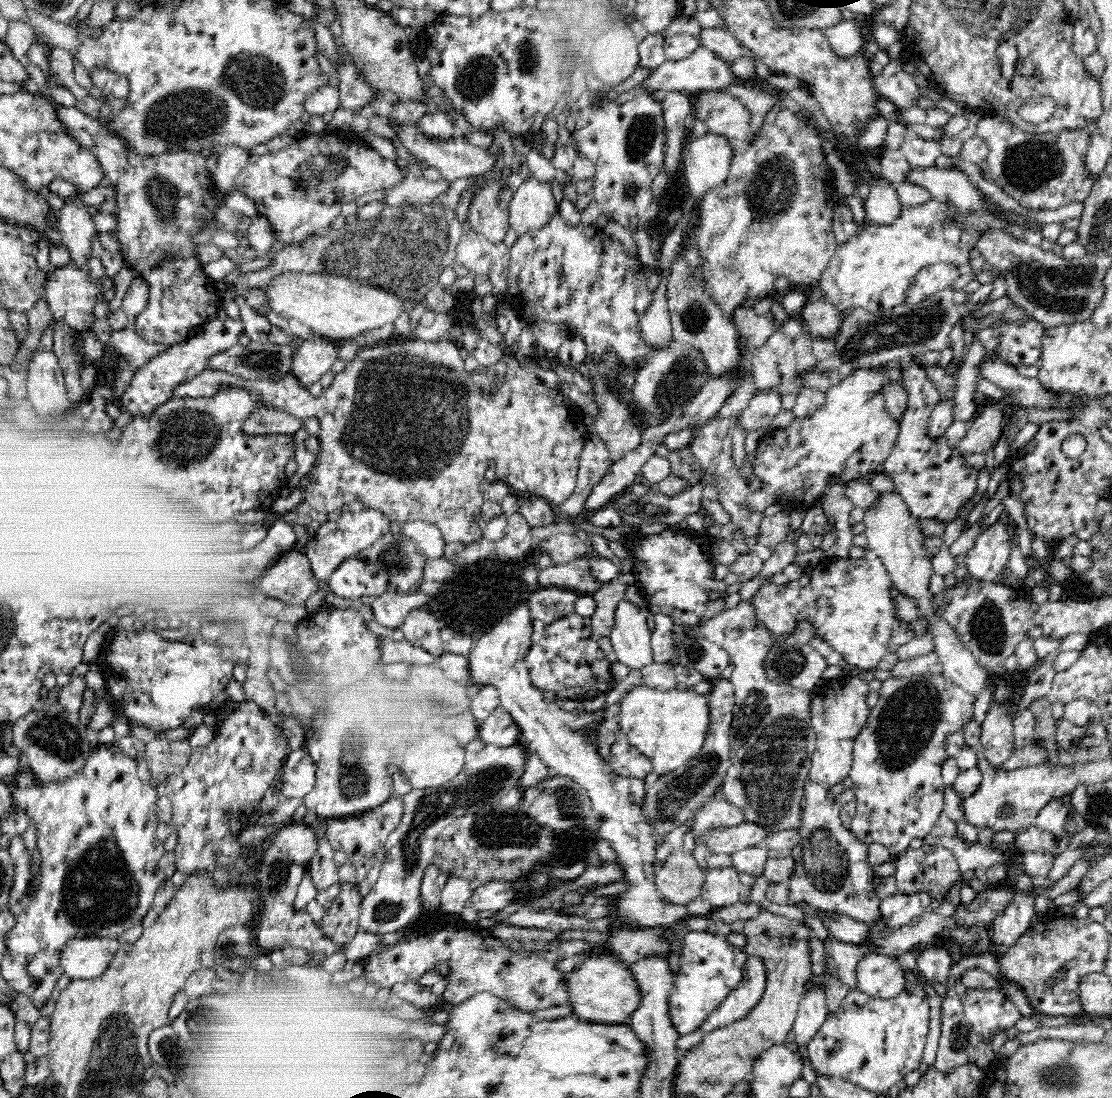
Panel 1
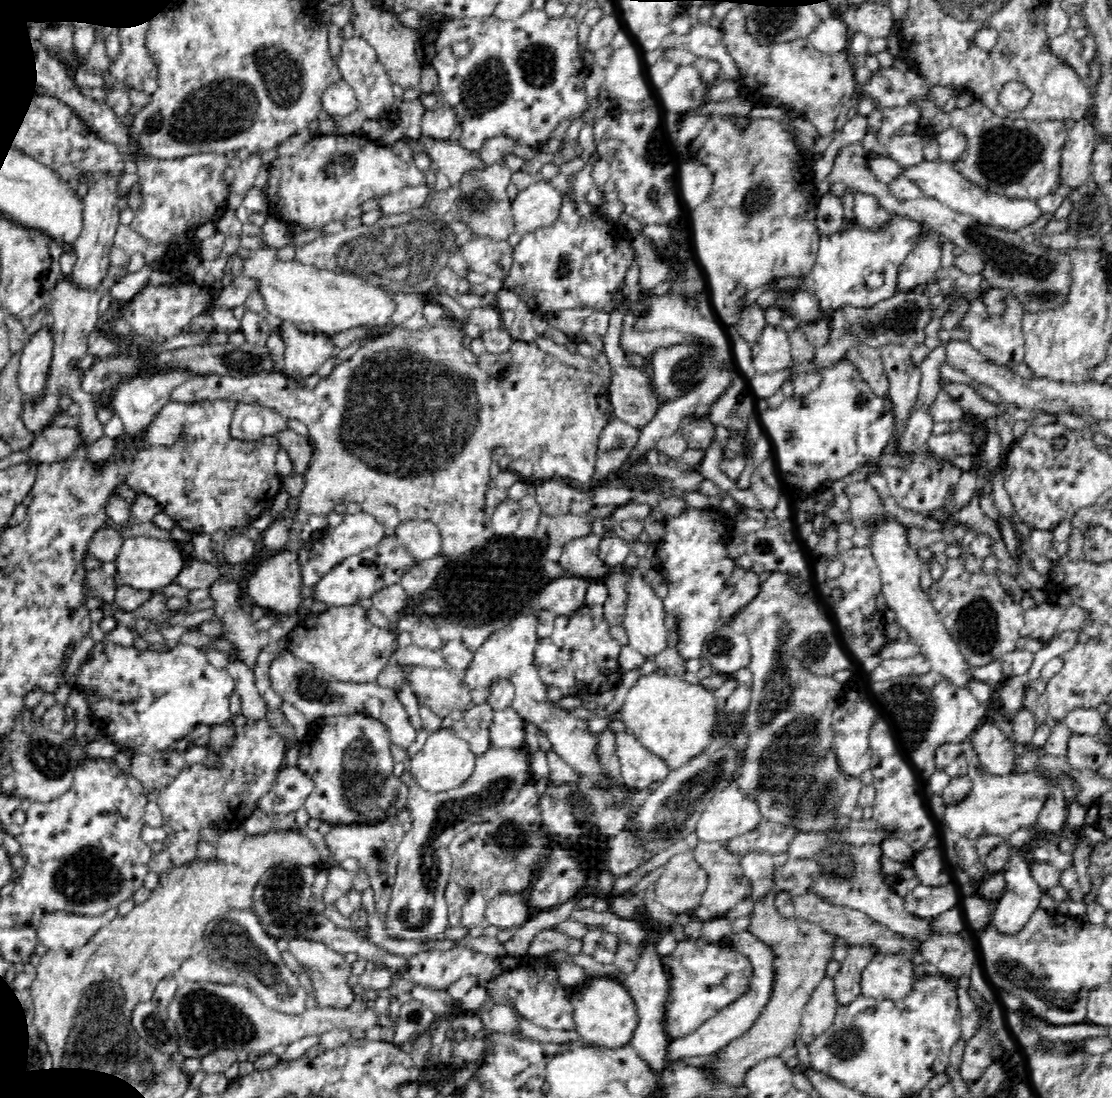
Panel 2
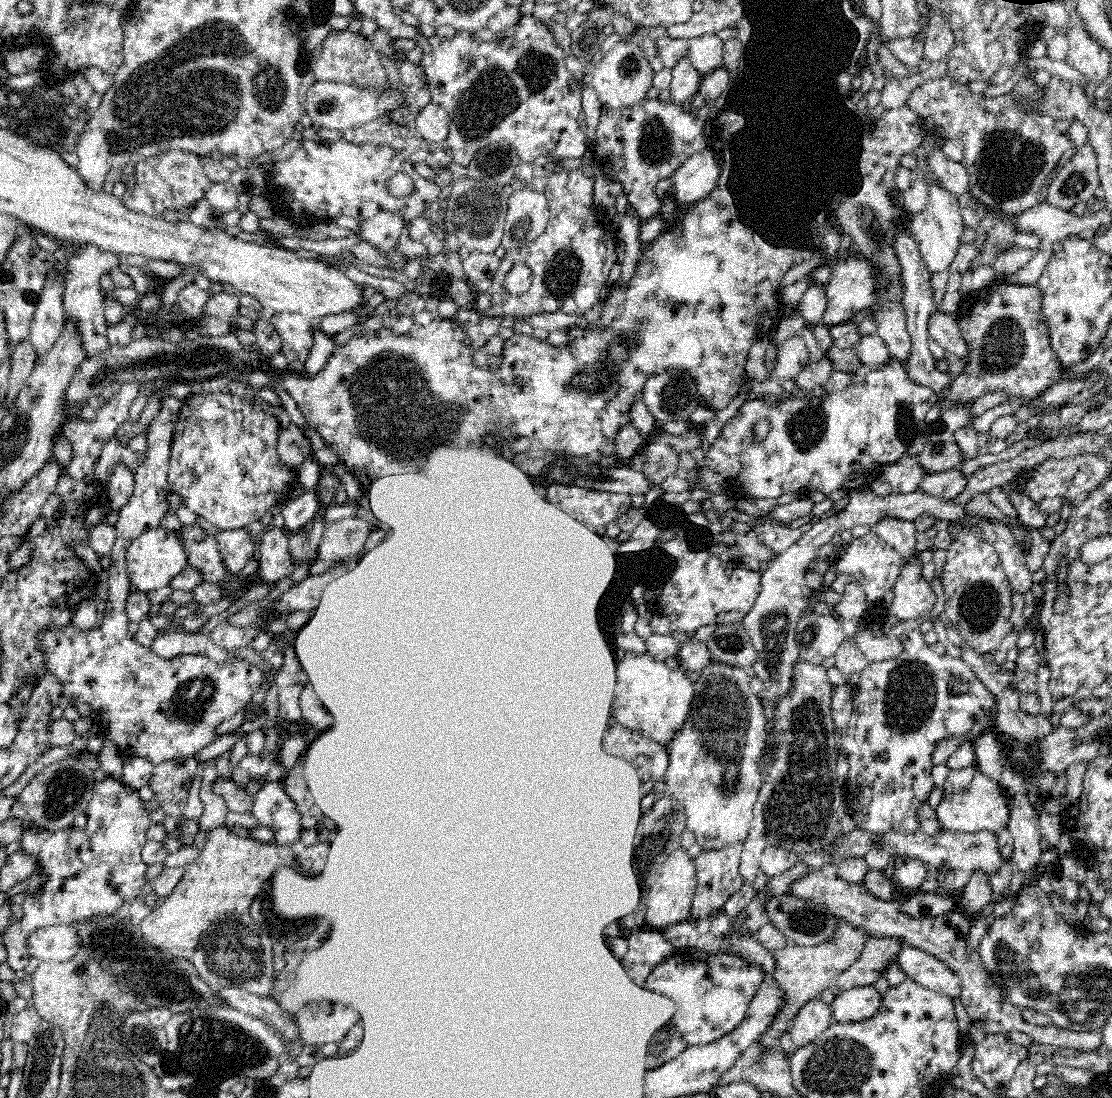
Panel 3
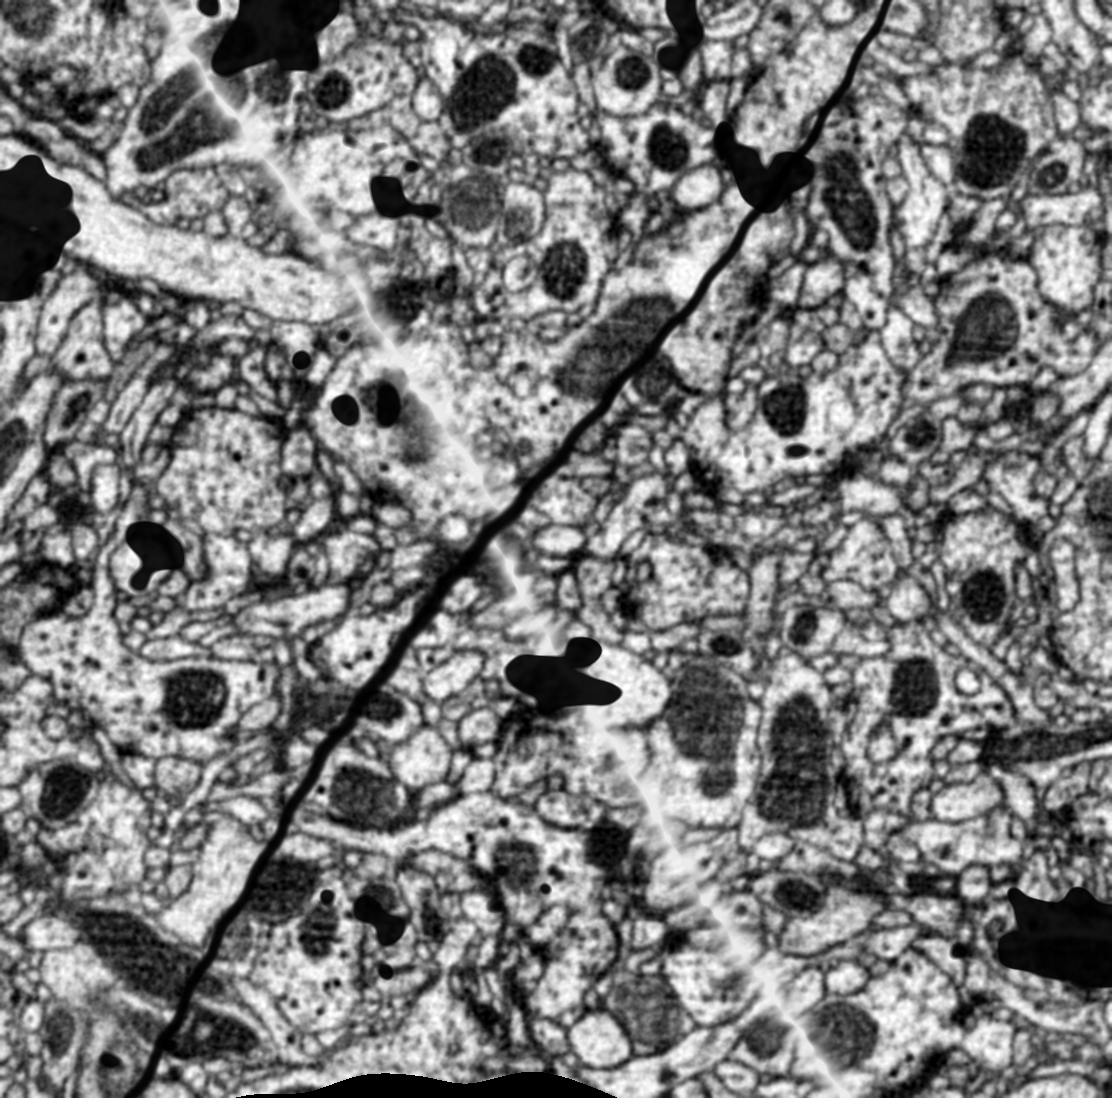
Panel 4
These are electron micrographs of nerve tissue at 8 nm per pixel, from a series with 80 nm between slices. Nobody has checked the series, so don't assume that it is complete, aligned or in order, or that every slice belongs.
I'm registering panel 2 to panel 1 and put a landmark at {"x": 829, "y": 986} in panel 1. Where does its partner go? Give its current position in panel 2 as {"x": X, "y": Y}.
{"x": 836, "y": 993}

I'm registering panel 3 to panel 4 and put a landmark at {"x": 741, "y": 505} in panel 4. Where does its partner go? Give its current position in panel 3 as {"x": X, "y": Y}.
{"x": 760, "y": 516}

